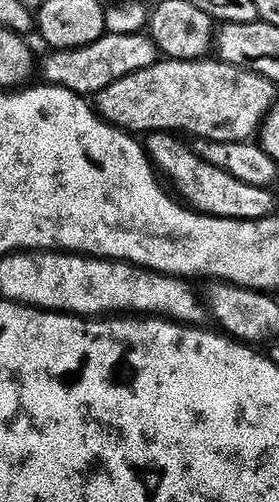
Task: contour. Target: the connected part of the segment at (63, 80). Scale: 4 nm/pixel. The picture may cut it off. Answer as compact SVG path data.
M108 33L94 44L66 51L51 50L42 59L40 69L49 84L61 85L74 90L80 96L90 97L106 87L140 70L149 69L159 62L160 55L155 43L144 33L112 34Z

